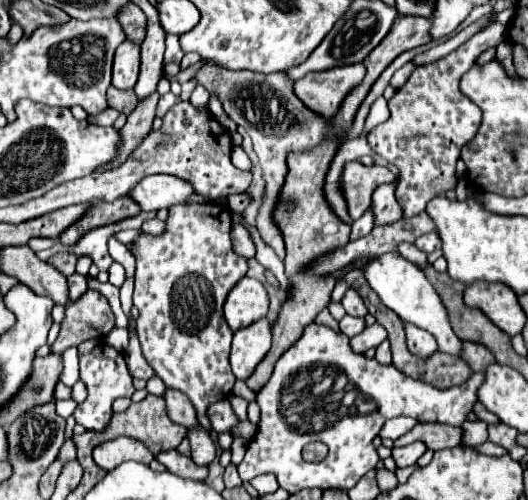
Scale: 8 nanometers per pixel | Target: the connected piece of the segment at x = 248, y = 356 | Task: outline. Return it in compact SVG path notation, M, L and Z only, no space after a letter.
M266 317L258 319L246 329L233 333L230 365L236 379L246 381L256 365L264 359L270 349L270 323Z

